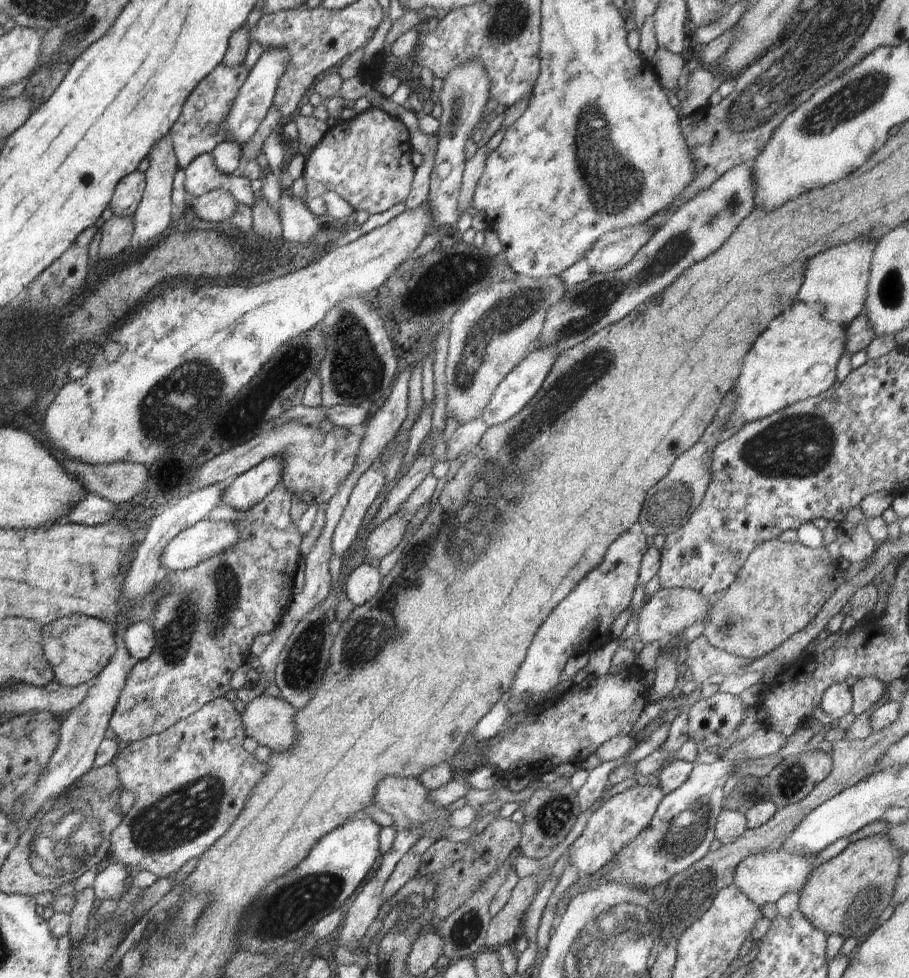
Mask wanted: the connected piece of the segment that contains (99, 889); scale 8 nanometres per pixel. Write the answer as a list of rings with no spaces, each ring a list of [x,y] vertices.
[[[111,863],[97,874],[93,885],[96,899],[120,902],[121,896],[128,892],[125,887],[128,870],[124,864]]]

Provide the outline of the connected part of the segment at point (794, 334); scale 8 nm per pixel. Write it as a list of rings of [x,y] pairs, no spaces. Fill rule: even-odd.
[[[818,302],[792,304],[758,336],[744,356],[742,374],[734,388],[736,406],[720,434],[720,443],[748,422],[762,420],[795,402],[817,397],[836,382],[836,365],[845,352],[847,326],[824,320],[822,312],[824,306]]]

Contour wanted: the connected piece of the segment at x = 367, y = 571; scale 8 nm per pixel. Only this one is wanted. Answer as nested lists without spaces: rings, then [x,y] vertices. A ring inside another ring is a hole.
[[[367,562],[358,566],[346,580],[346,596],[354,606],[359,607],[371,601],[382,584],[382,575],[378,569],[372,567]]]

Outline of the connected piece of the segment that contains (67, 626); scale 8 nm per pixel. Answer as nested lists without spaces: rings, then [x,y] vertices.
[[[79,614],[42,625],[42,650],[62,687],[77,687],[93,681],[116,654],[115,628],[106,622]]]

